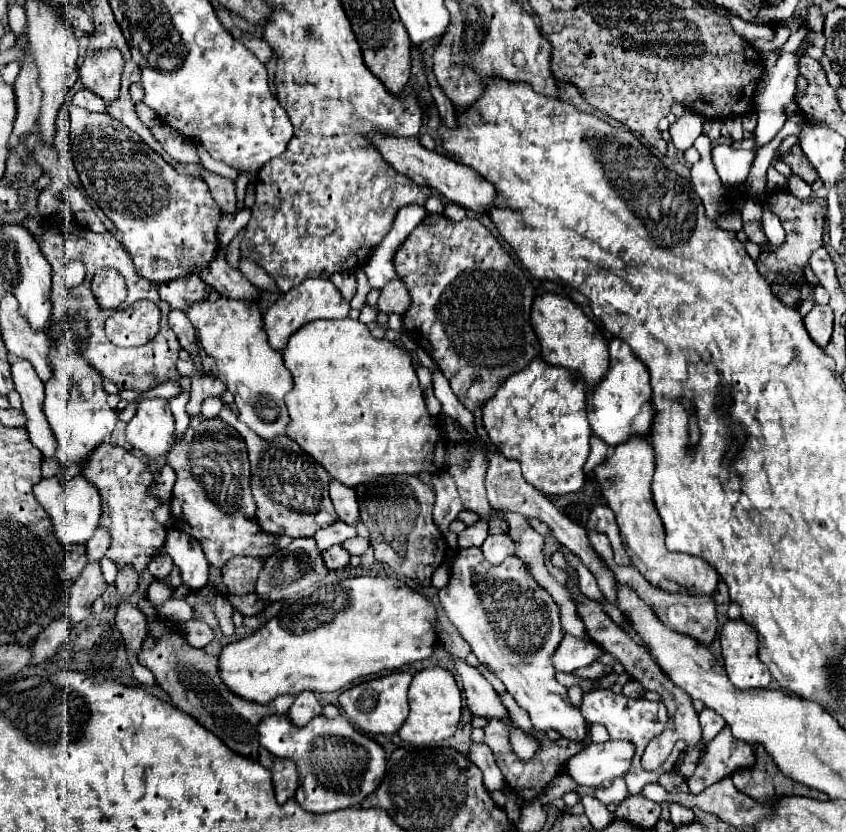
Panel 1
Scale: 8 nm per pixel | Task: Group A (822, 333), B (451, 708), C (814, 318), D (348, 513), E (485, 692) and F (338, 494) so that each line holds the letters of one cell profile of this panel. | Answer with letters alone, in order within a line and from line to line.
A C
B
D F
E

